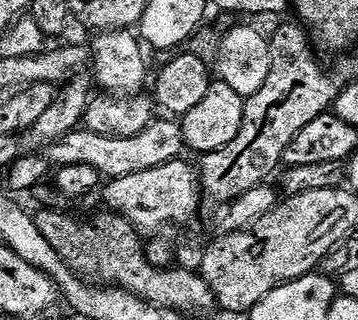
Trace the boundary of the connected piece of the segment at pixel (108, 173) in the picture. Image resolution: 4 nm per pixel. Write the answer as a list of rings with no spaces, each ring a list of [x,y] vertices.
[[[154,120],[139,136],[116,138],[115,136],[99,136],[95,132],[78,128],[69,133],[60,142],[48,147],[47,157],[54,167],[60,168],[71,164],[91,164],[106,179],[119,176],[131,176],[131,172],[143,172],[151,168],[159,168],[168,162],[178,161],[182,157],[181,150],[186,149],[181,131],[181,123],[177,120]]]

